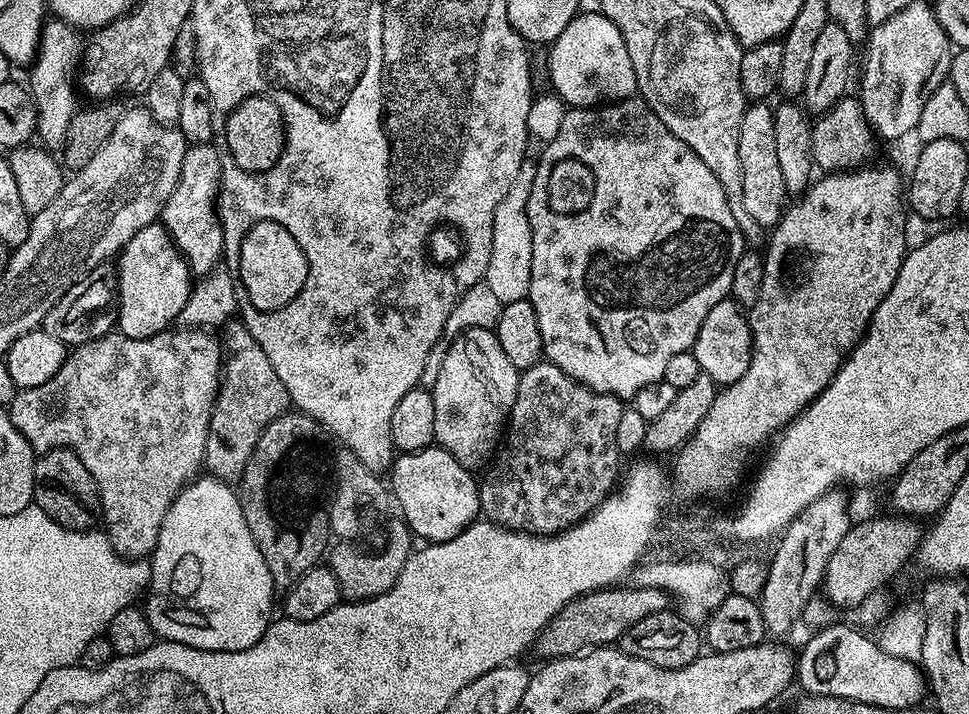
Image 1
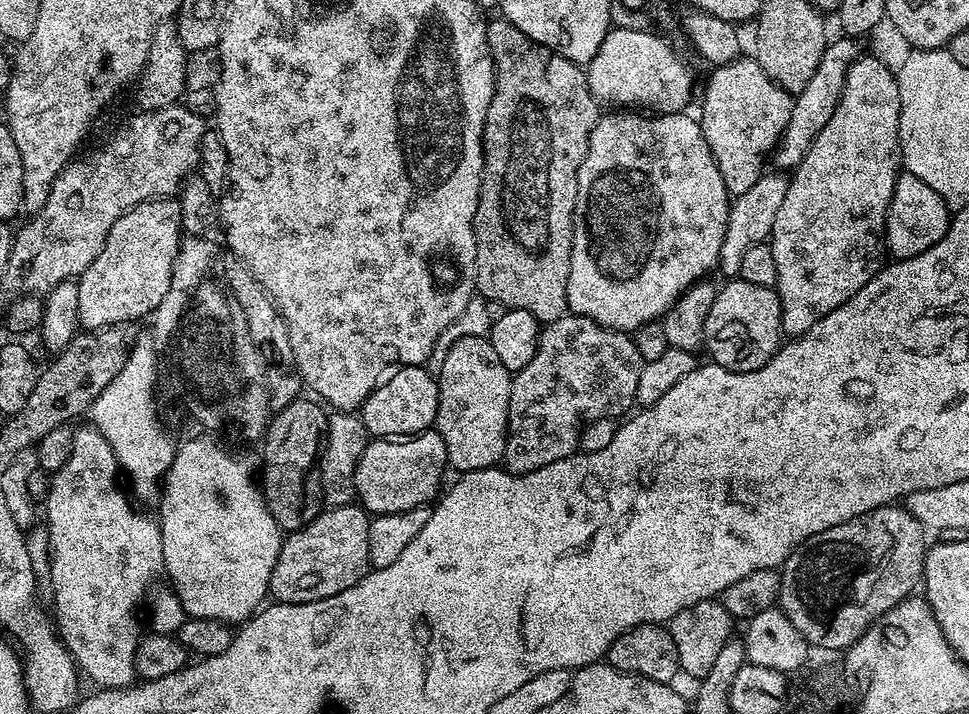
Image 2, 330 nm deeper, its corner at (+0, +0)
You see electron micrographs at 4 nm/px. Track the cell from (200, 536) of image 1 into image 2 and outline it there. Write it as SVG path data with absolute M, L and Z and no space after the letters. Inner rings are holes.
M211 435L196 436L193 440L188 440L184 445L176 448L176 457L172 460L172 465L168 468L168 474L164 478L162 485L162 495L158 505L158 523L160 533L162 534L162 554L164 555L164 572L169 576L170 587L175 592L176 597L182 602L185 613L189 617L210 618L211 620L220 620L229 626L239 626L253 615L265 603L269 595L268 583L270 574L274 570L274 562L278 562L280 545L282 543L282 533L280 528L274 522L270 510L264 501L264 494L259 483L252 481L252 460L244 452L231 452L228 448L223 448L216 440L211 440Z

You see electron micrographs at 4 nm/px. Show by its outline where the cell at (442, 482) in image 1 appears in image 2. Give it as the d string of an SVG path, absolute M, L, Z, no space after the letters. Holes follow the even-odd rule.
M435 430L411 438L369 439L354 474L356 500L365 512L378 516L423 508L437 499L440 479L448 467L446 446Z

